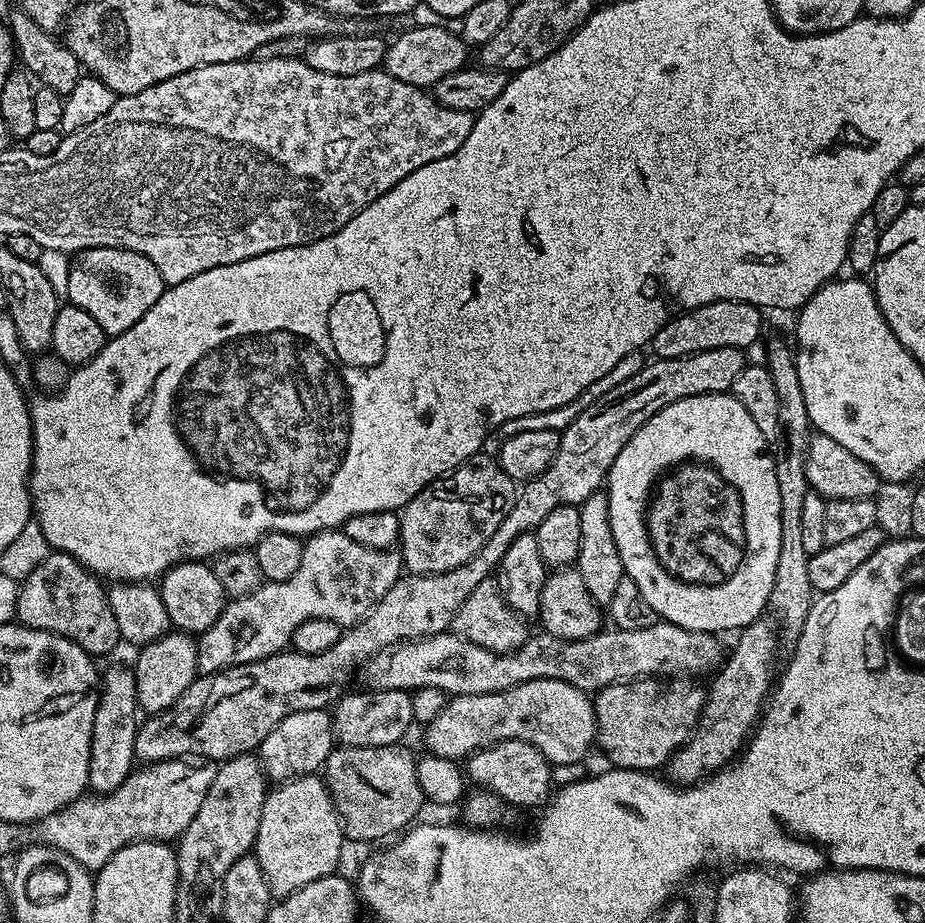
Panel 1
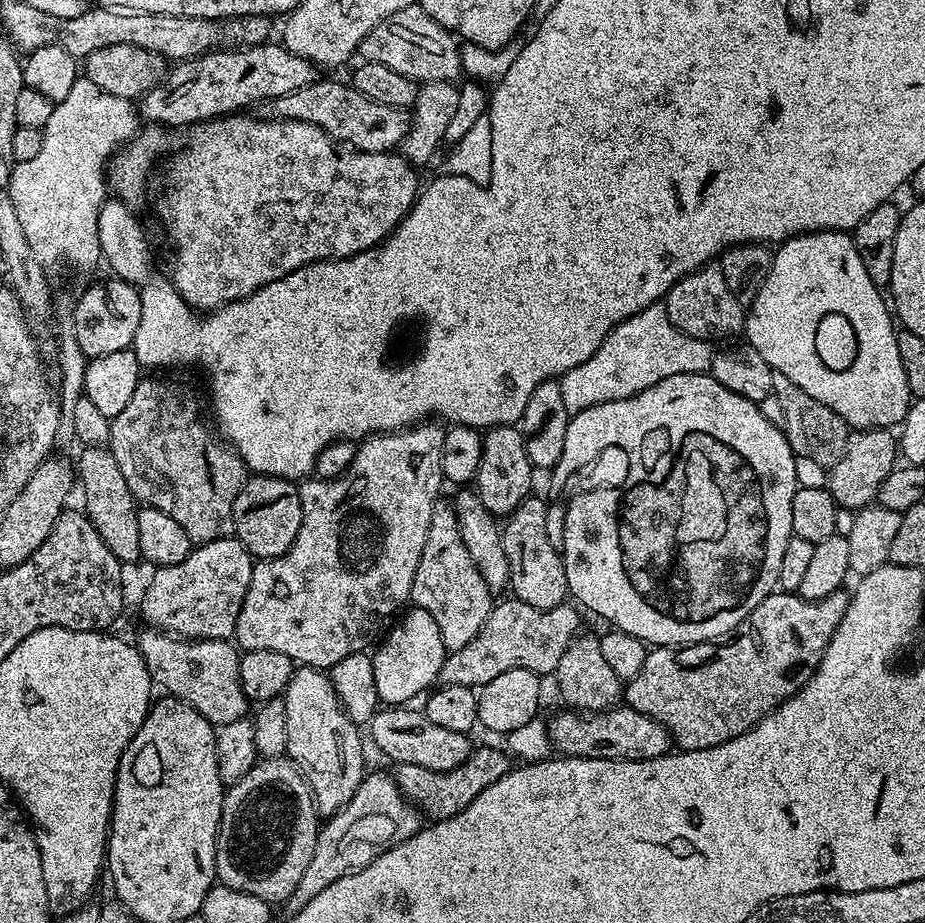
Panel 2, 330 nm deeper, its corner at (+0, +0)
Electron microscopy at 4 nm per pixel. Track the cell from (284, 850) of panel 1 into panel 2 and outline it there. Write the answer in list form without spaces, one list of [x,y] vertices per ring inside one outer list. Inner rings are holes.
[[[307,666],[297,667],[282,699],[286,706],[287,759],[291,760],[304,775],[304,781],[312,791],[312,801],[316,803],[317,813],[324,818],[333,816],[338,810],[342,810],[342,806],[346,806],[346,802],[350,802],[350,798],[354,798],[358,786],[366,775],[364,744],[360,741],[361,729],[345,712],[327,671]]]

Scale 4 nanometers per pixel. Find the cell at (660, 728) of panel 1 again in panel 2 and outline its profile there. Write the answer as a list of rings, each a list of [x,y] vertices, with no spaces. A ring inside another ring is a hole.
[[[773,590],[723,642],[683,646],[656,646],[651,649],[642,670],[622,688],[625,705],[658,722],[668,731],[677,749],[706,750],[750,730],[766,714],[786,702],[816,672],[822,654],[846,614],[849,593],[841,590],[821,600],[804,600],[798,594]]]

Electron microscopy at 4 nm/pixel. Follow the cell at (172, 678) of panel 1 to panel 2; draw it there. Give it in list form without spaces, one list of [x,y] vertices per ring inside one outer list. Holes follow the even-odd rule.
[[[232,536],[195,545],[182,562],[153,571],[152,581],[145,586],[144,597],[140,600],[140,612],[151,627],[186,640],[228,640],[236,631],[236,619],[250,586],[253,563],[254,558],[248,553],[247,546]]]

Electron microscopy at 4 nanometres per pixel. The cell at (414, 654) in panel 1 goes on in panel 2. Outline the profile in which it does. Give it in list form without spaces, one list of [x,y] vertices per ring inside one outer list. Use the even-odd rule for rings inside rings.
[[[151,626],[145,629],[138,639],[138,647],[157,689],[165,688],[163,691],[167,695],[194,706],[194,710],[198,710],[198,714],[213,726],[243,720],[249,715],[250,701],[238,676],[241,653],[235,643],[228,640],[186,640]]]

